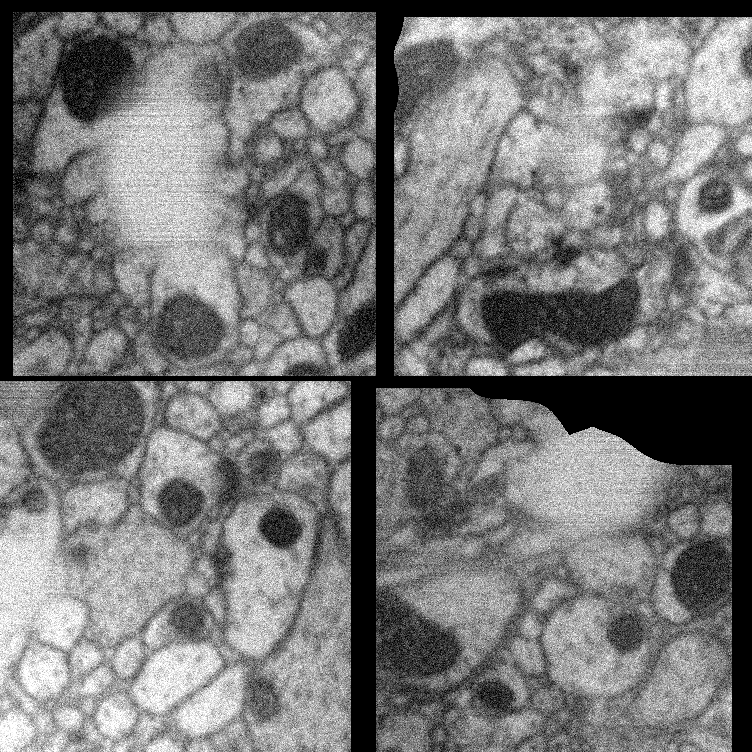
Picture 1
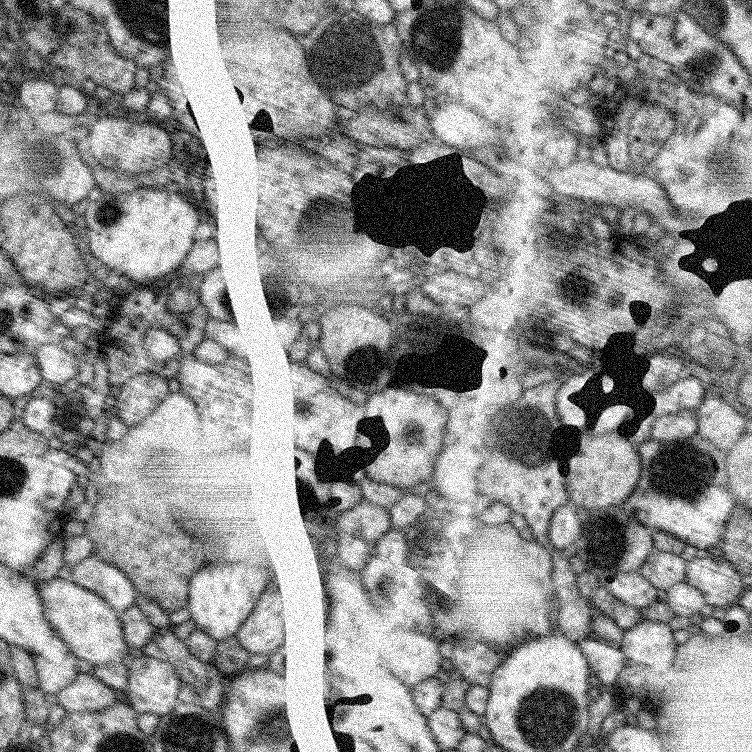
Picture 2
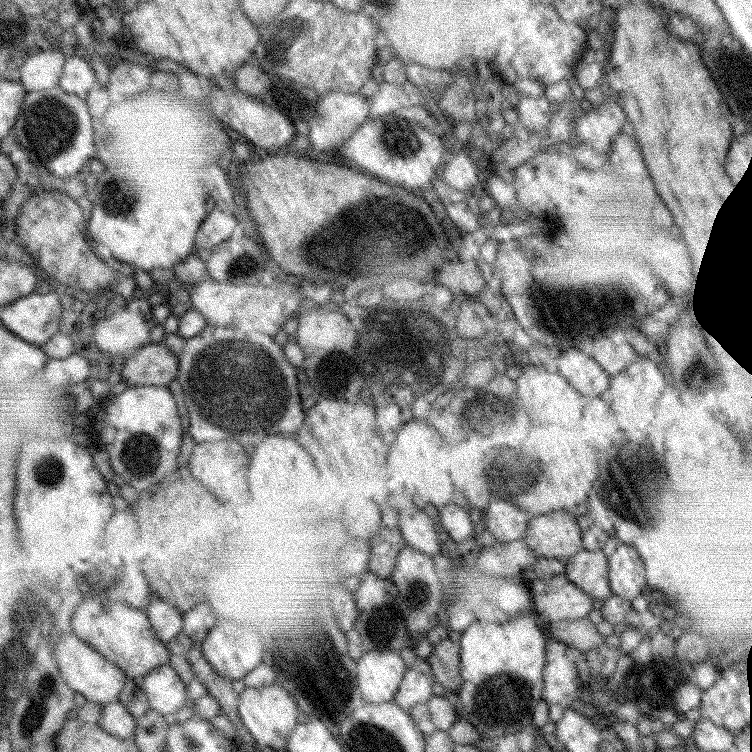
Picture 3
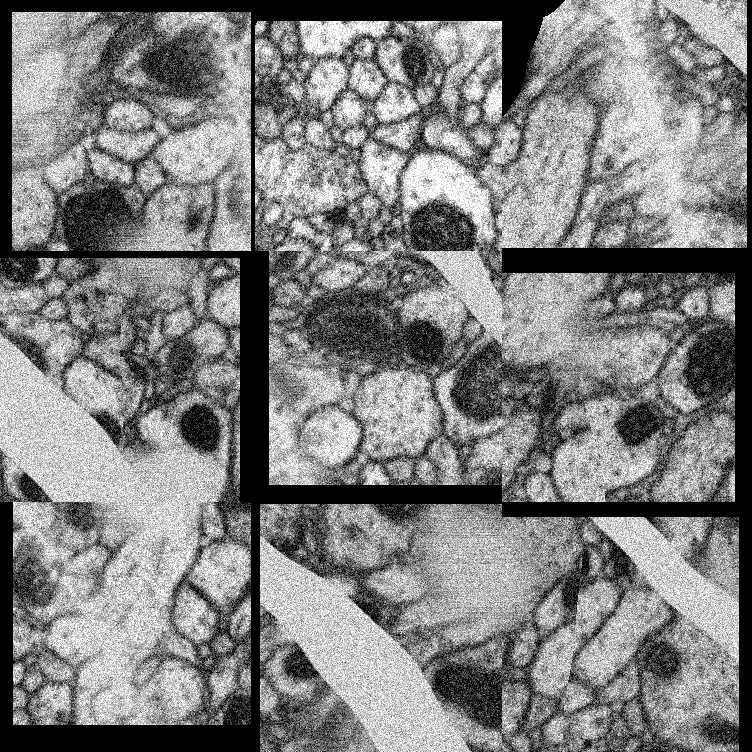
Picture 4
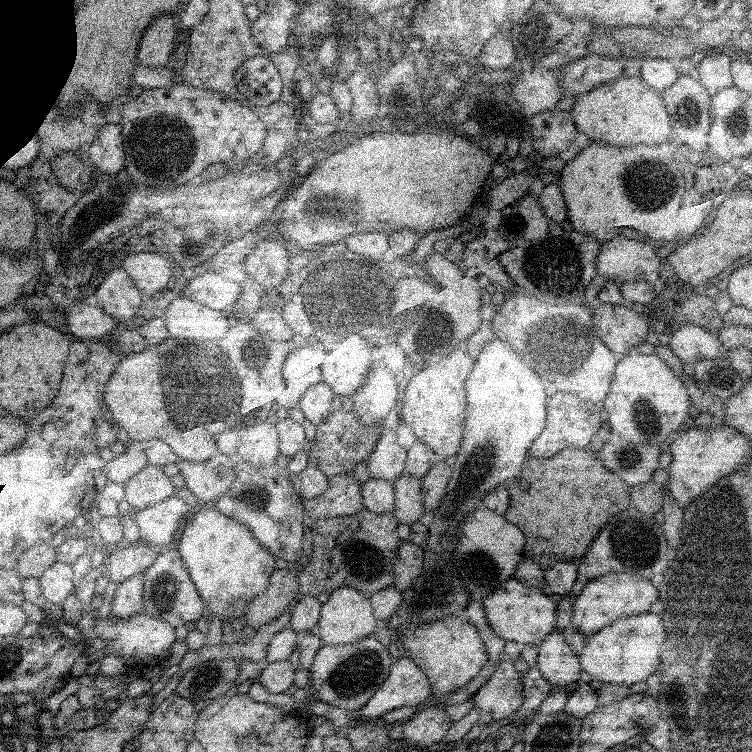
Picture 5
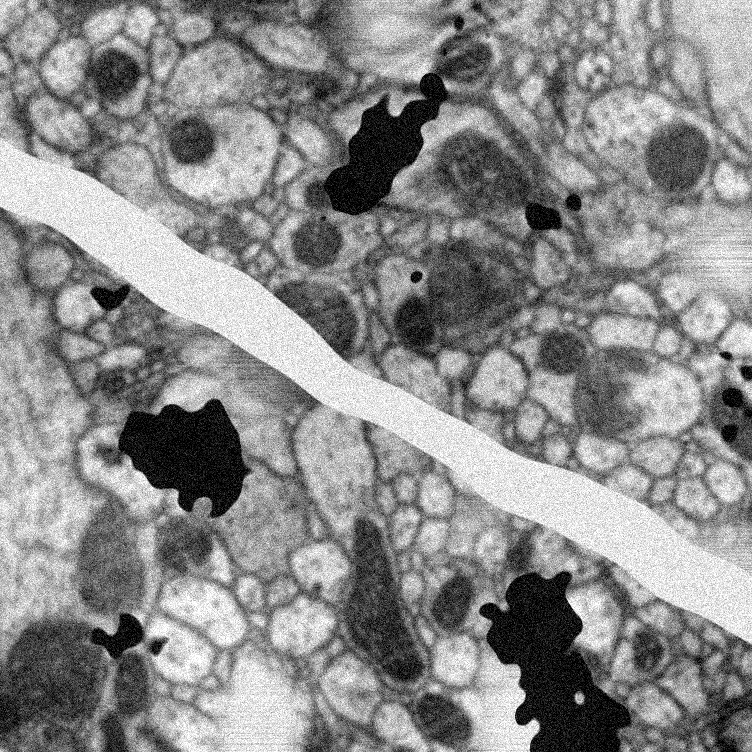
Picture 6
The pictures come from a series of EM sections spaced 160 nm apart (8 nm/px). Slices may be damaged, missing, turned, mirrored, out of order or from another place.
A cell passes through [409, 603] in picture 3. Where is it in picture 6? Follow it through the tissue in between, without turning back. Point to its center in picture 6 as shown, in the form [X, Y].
[490, 552]

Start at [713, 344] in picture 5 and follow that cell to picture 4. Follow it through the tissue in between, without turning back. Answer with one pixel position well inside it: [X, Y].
[209, 340]

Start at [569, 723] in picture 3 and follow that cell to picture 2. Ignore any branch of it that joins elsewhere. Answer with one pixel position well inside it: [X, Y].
[634, 745]

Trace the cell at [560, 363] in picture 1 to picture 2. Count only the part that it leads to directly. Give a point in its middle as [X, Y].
[683, 395]

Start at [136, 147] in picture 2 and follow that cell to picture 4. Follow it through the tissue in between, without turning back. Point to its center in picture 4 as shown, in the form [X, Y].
[628, 358]

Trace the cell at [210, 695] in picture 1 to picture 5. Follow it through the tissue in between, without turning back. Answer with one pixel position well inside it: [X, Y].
[627, 653]

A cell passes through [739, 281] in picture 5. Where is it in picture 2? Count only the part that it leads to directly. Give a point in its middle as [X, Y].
[14, 377]

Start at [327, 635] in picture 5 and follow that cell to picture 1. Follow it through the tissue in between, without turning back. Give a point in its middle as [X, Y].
[315, 300]

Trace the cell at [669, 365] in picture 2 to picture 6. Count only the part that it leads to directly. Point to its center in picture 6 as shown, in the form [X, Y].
[677, 289]

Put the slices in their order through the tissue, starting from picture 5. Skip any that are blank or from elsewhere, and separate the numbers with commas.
5, 6, 3, 1, 4, 2

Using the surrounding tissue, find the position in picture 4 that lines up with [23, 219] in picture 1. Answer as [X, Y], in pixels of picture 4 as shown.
[274, 121]

